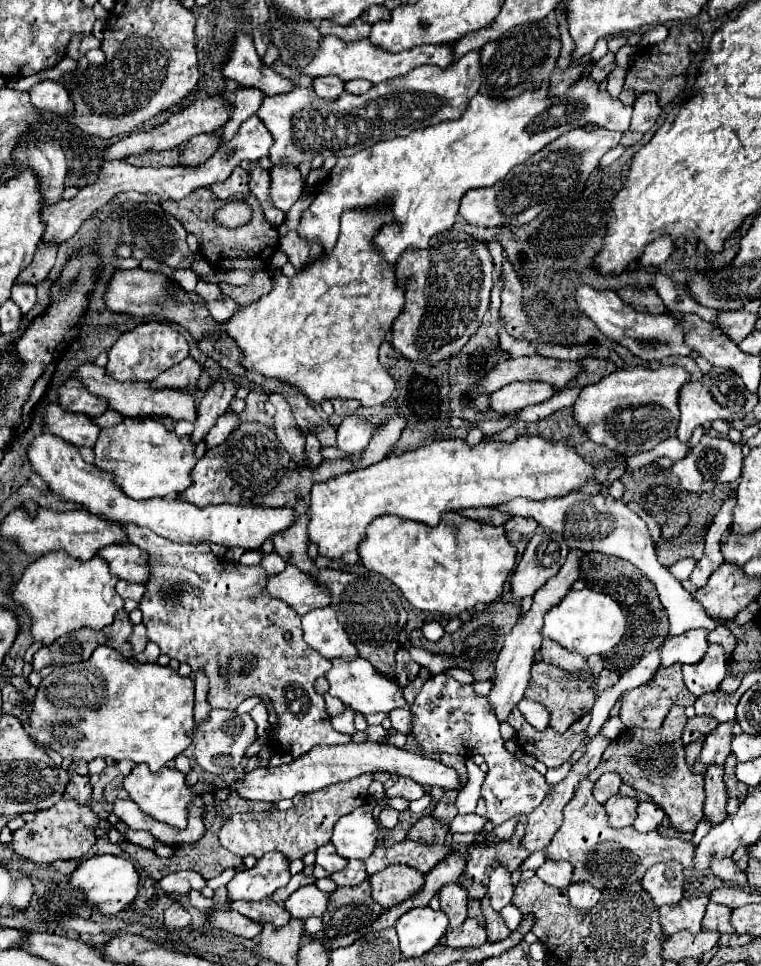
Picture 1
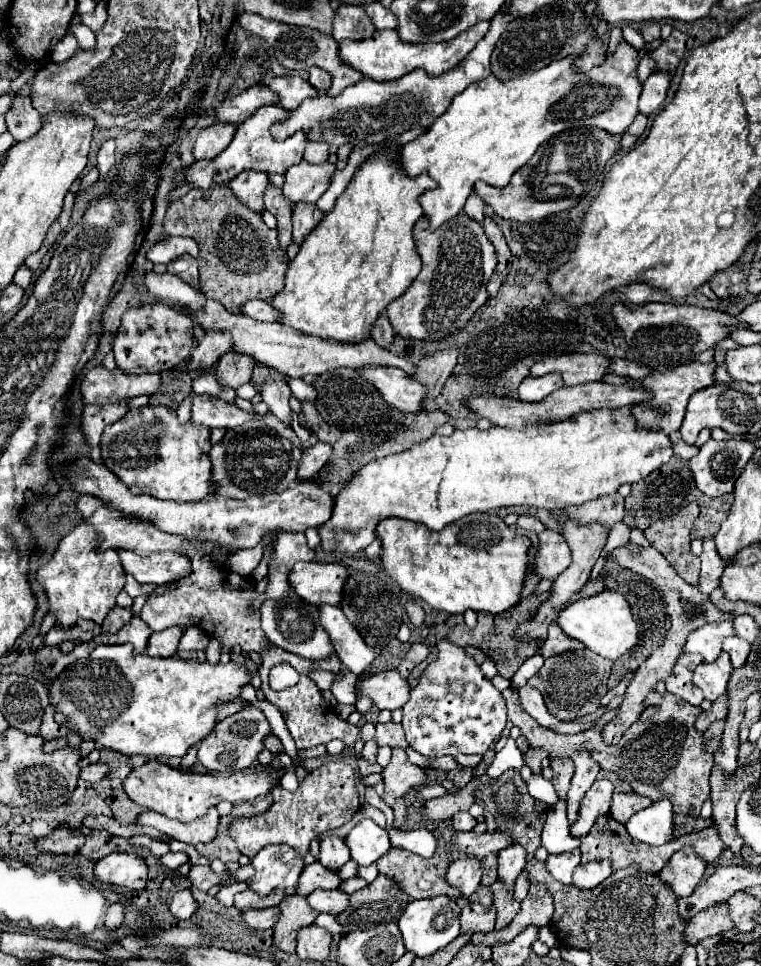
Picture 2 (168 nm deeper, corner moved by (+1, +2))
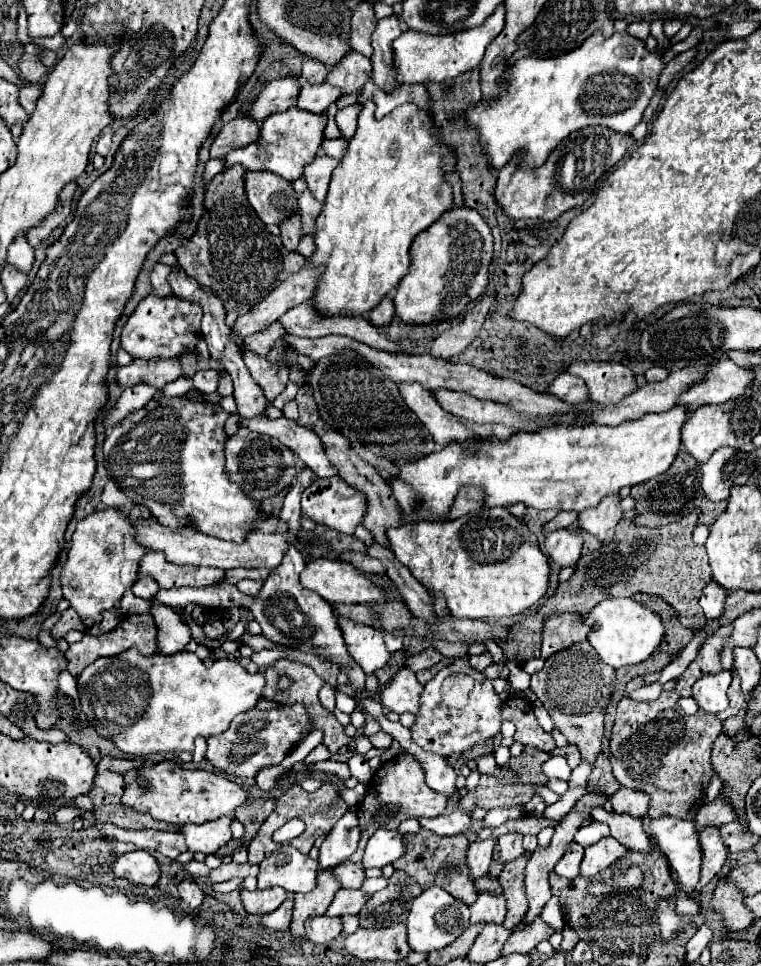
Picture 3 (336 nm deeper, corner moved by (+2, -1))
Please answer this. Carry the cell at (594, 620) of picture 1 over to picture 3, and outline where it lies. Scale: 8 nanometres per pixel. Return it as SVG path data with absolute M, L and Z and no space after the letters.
M607 598L599 602L583 622L591 628L587 642L595 648L601 660L613 668L631 666L647 660L663 638L663 624L655 612L637 604L633 598Z

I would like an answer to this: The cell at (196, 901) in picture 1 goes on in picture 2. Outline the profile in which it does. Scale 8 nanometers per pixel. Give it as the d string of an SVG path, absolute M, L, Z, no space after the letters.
M234 883L234 885L226 885L226 887L222 887L220 889L220 893L216 895L224 905L232 905L234 903L234 895L236 893L240 893L240 891L244 891L244 889L248 889L248 885L246 883Z

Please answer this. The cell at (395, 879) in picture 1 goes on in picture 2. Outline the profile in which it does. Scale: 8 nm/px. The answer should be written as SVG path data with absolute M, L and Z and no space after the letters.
M440 839L438 847L436 847L436 853L430 859L418 857L418 855L406 851L406 849L392 847L380 861L376 861L376 865L378 865L380 873L396 879L402 885L402 889L408 893L408 897L412 897L412 899L434 897L434 895L448 895L448 897L458 899L458 891L450 889L450 885L446 881L446 869L450 865L450 861L452 861L452 843Z

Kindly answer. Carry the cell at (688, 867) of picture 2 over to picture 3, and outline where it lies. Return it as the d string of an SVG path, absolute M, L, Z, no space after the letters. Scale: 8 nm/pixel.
M705 828L699 836L699 846L701 846L701 876L699 876L699 882L697 882L697 890L705 888L713 878L715 874L721 870L725 858L727 858L727 852L725 852L725 846L721 844L721 838L719 838L719 830L717 828Z

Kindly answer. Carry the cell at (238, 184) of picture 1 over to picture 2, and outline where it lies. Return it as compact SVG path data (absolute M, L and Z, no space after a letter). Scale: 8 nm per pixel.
M242 171L234 181L228 183L234 195L252 211L264 213L264 189L270 185L270 179L262 171Z

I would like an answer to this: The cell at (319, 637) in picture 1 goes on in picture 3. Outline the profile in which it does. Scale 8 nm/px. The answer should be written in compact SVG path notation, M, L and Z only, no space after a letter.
M337 616L337 624L343 632L349 654L367 674L373 674L375 670L383 668L389 662L391 652L387 650L383 636L377 628L365 626L343 616Z

